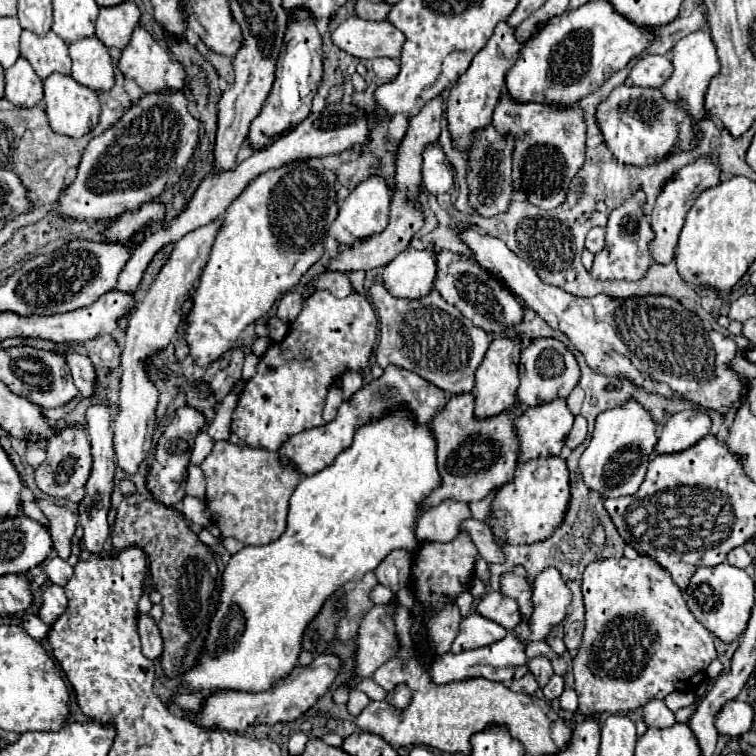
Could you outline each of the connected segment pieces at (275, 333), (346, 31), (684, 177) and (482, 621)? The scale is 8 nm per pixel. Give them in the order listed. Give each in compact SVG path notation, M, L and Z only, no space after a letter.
M276 317L268 319L268 325L270 325L270 337L272 337L274 341L282 341L282 339L288 335L288 325L282 323L282 321L278 321Z
M352 15L336 27L332 41L342 51L360 59L398 59L406 37L390 21L366 21Z
M702 155L698 157L694 163L678 169L672 179L668 179L662 187L662 191L658 193L658 199L656 199L656 205L652 209L652 229L656 233L656 239L650 243L650 249L652 249L652 257L654 261L658 263L668 263L672 257L674 257L674 249L676 249L676 243L678 243L678 235L682 231L682 225L684 225L684 219L686 219L686 213L690 211L690 205L696 201L698 193L702 193L702 189L710 187L710 185L718 185L720 181L720 169L718 165Z
M470 613L466 619L462 619L456 639L452 641L450 651L460 653L466 649L478 649L490 643L500 641L506 635L506 629L478 613Z

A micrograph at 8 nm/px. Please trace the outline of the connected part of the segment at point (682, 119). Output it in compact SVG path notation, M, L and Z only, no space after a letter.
M626 83L616 87L610 97L598 105L596 119L612 155L626 165L636 167L654 165L662 157L668 157L672 149L674 153L694 149L700 139L700 129L696 129L688 111L680 103L666 101L656 87L636 87Z

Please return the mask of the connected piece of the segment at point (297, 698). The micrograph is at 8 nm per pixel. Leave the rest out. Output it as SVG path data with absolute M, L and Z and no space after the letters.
M324 653L318 655L306 667L296 665L290 677L274 683L266 693L238 693L238 691L214 693L214 697L210 697L210 701L206 701L206 705L202 707L202 713L184 713L184 717L206 729L226 729L236 733L244 733L248 725L258 725L258 723L274 725L278 721L294 721L302 717L310 707L314 707L316 701L330 689L340 667L342 661L338 655Z

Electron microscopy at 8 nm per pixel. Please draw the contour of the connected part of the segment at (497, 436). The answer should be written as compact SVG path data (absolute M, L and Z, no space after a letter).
M458 393L448 399L444 409L430 423L430 431L436 439L436 461L440 473L440 485L424 497L420 503L420 513L440 505L446 499L452 501L480 501L498 485L510 481L516 459L518 459L518 441L514 441L512 419L516 411L506 411L490 419L474 417L474 397L470 393Z

